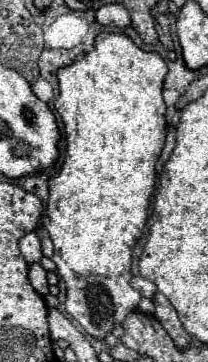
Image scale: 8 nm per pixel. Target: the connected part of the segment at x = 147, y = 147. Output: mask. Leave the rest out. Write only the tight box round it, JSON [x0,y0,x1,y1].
[44,33,168,337]

